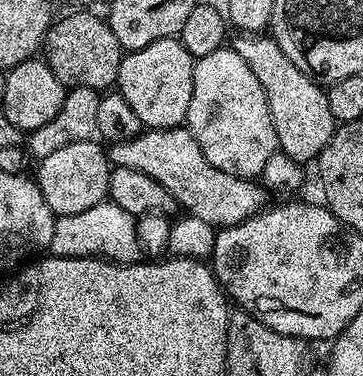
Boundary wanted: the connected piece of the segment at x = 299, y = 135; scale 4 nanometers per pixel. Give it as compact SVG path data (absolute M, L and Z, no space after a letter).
M238 34L232 40L232 46L244 62L256 74L260 86L264 86L264 94L268 98L268 110L272 114L272 126L276 130L276 138L280 152L297 162L313 161L319 157L336 129L336 121L332 118L332 106L328 106L326 88L312 79L280 50L270 34Z

